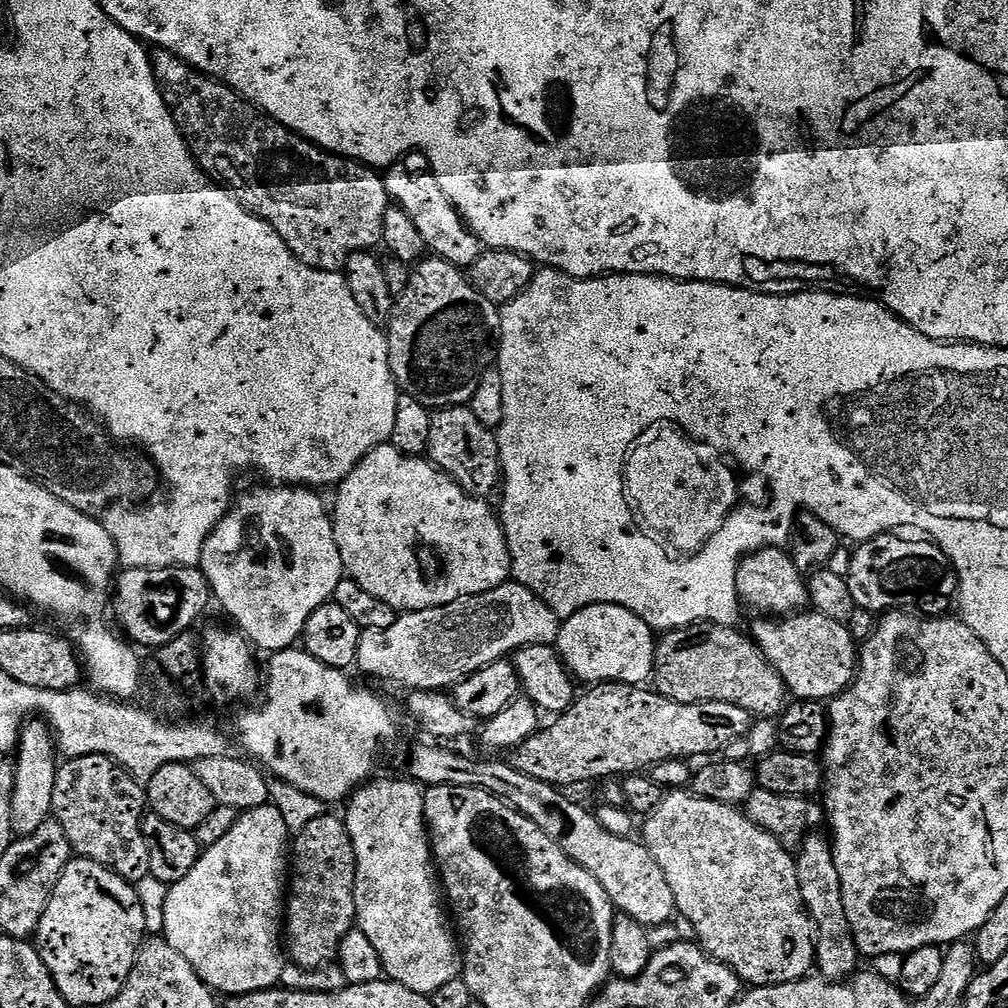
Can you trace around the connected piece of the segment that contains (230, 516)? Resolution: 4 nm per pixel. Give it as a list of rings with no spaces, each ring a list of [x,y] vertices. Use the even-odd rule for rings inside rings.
[[[264,486],[268,488],[252,488],[245,496],[237,495],[231,508],[218,522],[216,529],[210,534],[210,538],[204,547],[204,553],[200,559],[199,567],[202,569],[208,585],[212,588],[212,595],[222,607],[228,611],[228,616],[233,620],[235,627],[248,637],[249,641],[257,649],[265,648],[268,654],[280,652],[283,648],[293,647],[303,637],[304,627],[308,625],[308,619],[324,604],[329,603],[336,595],[336,588],[341,580],[345,579],[344,563],[340,557],[340,548],[336,544],[336,535],[332,529],[333,517],[330,508],[320,501],[321,493],[308,486]]]

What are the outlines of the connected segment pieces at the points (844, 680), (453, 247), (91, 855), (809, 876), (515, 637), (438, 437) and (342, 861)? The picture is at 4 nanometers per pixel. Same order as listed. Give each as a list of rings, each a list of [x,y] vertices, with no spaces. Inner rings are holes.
[[[804,610],[787,618],[756,618],[750,629],[750,635],[756,645],[766,654],[768,661],[779,670],[788,686],[789,693],[798,700],[831,701],[845,692],[856,678],[858,671],[858,640],[852,637],[847,623],[826,618],[815,610]]]
[[[412,158],[397,162],[387,169],[384,176],[384,185],[389,197],[400,207],[418,226],[425,245],[432,248],[437,257],[442,260],[449,260],[461,270],[471,269],[474,262],[478,262],[482,251],[480,237],[472,233],[472,229],[461,216],[459,210],[452,205],[451,198],[442,190],[440,179],[436,173],[427,167],[416,169]]]
[[[83,756],[73,760],[65,759],[57,767],[54,782],[54,802],[52,816],[66,830],[73,853],[77,857],[105,864],[112,872],[117,872],[123,880],[137,886],[152,875],[150,868],[150,846],[144,837],[146,815],[146,788],[135,780],[124,767],[108,756]]]
[[[813,834],[807,836],[802,845],[802,851],[795,857],[798,870],[798,886],[802,890],[804,906],[812,917],[816,929],[816,963],[820,968],[819,975],[825,980],[843,982],[857,971],[856,963],[862,960],[860,951],[856,948],[856,939],[850,926],[850,918],[846,914],[844,887],[838,874],[838,866],[834,862],[832,845],[827,835]]]
[[[509,582],[477,596],[458,598],[441,608],[397,615],[394,626],[389,628],[363,629],[355,667],[361,668],[368,676],[405,684],[408,690],[452,690],[475,672],[511,657],[529,644],[555,645],[560,637],[561,623],[561,617],[546,601],[535,596],[524,584]]]
[[[471,407],[442,408],[432,412],[427,455],[436,467],[457,480],[471,496],[488,498],[495,488],[497,491],[501,487],[500,442],[497,433],[478,422]]]
[[[332,814],[314,818],[310,826],[295,833],[290,848],[290,891],[286,896],[286,952],[300,968],[320,968],[340,955],[342,938],[353,931],[356,918],[356,855],[348,825]]]

